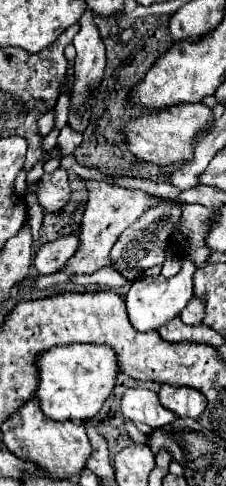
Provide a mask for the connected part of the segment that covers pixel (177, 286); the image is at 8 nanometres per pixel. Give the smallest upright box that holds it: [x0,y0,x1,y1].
[126,257,196,331]

